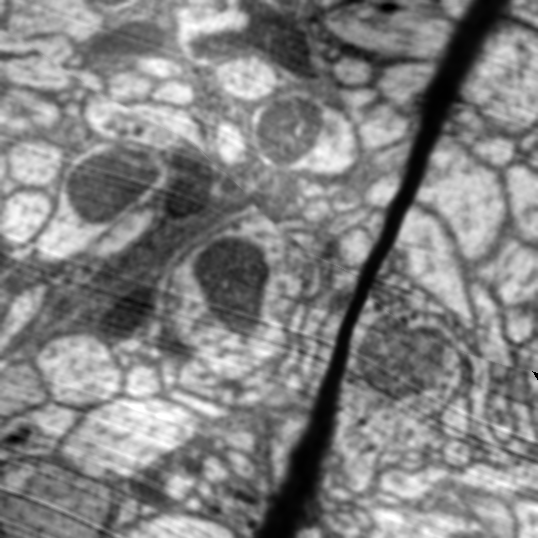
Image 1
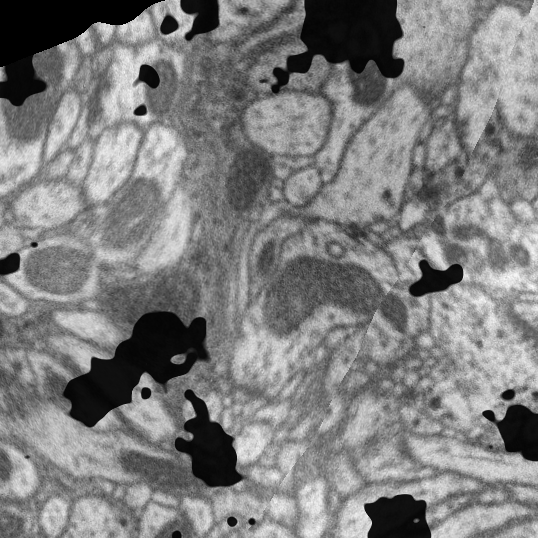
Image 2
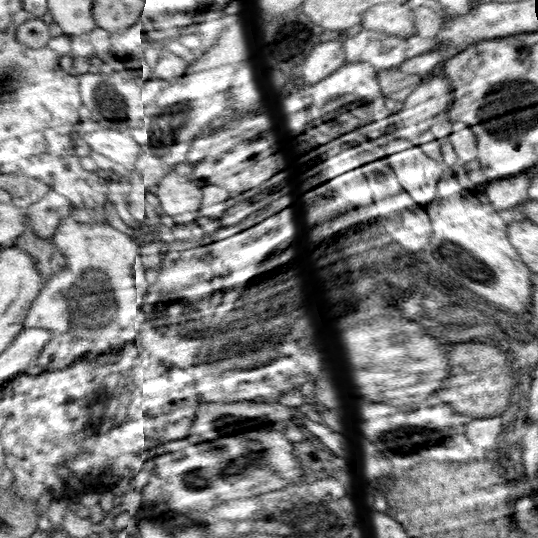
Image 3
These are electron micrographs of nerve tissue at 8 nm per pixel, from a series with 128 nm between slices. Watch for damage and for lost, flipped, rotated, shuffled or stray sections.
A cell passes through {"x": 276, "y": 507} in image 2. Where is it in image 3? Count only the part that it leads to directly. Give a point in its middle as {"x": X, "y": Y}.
{"x": 43, "y": 215}

